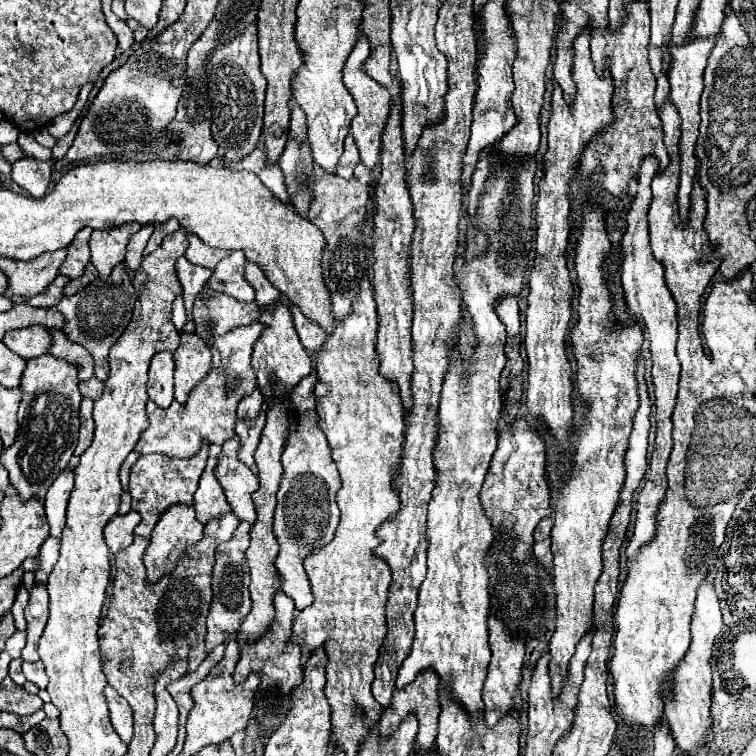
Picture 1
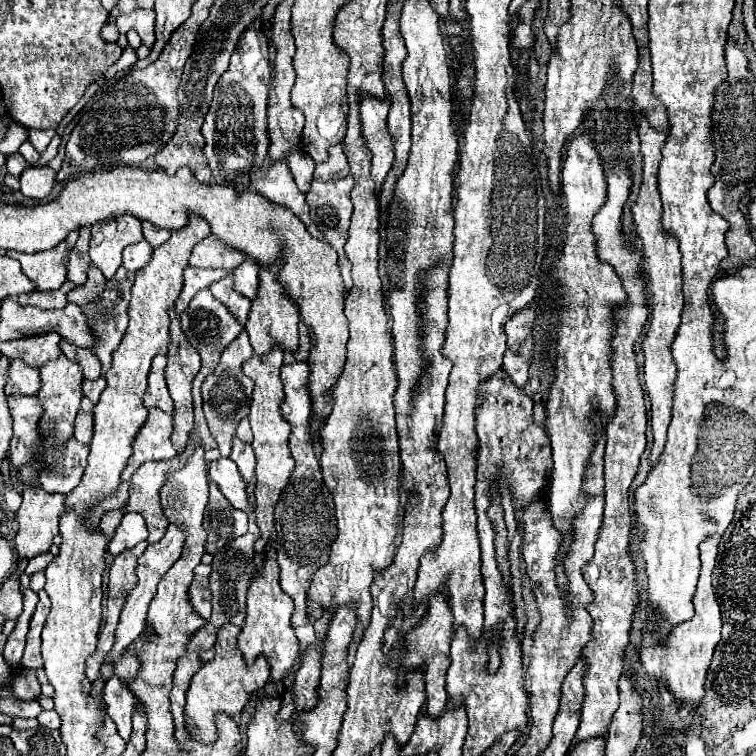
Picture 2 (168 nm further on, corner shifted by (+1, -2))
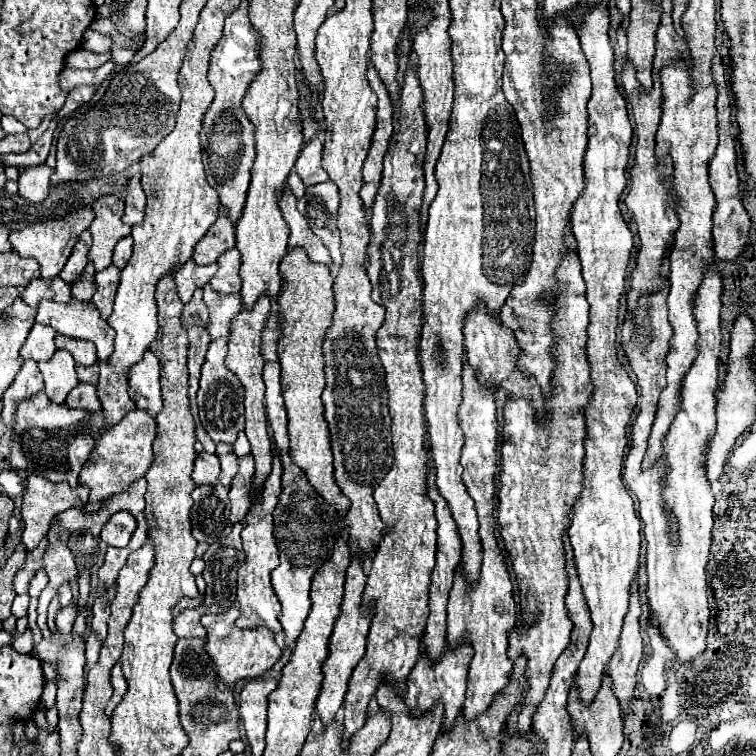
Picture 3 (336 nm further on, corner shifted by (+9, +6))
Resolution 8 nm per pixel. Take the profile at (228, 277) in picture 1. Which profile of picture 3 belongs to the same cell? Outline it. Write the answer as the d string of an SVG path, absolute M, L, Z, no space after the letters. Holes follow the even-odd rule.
M206 284L204 286L204 304L208 306L208 312L210 312L210 318L208 318L210 320L208 322L210 338L216 340L216 338L228 336L230 322L240 312L240 304L242 304L240 294L216 294Z

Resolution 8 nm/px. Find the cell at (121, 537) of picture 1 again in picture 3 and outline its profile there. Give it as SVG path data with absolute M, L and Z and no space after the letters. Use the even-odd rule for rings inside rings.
M118 512L104 524L100 538L108 546L124 548L124 546L128 546L134 528L136 528L136 520L132 518L132 514L130 512Z

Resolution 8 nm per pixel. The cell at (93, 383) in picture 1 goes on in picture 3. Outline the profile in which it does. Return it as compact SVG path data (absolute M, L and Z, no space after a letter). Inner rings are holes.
M98 364L92 366L76 366L78 380L88 382L88 384L98 384Z

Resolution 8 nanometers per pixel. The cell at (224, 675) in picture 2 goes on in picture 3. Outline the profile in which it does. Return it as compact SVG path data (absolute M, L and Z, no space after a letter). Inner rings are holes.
M232 606L224 614L206 614L202 618L202 626L208 632L208 636L206 636L206 652L210 654L212 662L216 664L218 678L226 686L232 686L236 680L246 678L246 676L262 676L282 656L282 648L276 644L276 638L272 634L272 630L268 630L268 628L240 630L234 624L238 616L240 616L240 610L236 606Z

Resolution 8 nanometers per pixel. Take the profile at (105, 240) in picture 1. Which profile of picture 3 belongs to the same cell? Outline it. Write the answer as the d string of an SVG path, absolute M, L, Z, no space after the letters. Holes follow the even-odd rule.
M116 194L100 196L92 206L96 218L88 228L94 240L88 252L88 260L94 264L96 270L104 270L112 264L112 252L116 242L130 234L130 226L122 222L124 202Z

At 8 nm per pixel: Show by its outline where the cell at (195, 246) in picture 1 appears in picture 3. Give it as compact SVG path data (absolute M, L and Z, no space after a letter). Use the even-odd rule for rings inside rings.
M220 214L218 220L212 224L212 228L208 228L204 238L196 244L192 260L202 266L216 262L216 258L228 248L234 248L234 244L236 244L234 226L226 214Z

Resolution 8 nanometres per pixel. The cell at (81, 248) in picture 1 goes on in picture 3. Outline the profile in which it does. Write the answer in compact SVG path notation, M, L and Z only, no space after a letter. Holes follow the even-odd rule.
M86 230L86 232L80 236L80 240L76 242L76 246L74 246L74 250L72 250L66 266L64 266L64 270L60 272L60 276L62 276L64 282L72 284L72 282L78 280L78 276L80 276L82 270L84 270L84 266L88 264L86 254L88 254L90 244L92 244L92 238L90 238L90 232Z

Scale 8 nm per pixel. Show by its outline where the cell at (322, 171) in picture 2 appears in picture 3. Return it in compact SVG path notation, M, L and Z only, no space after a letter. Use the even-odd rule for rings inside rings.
M314 136L312 140L304 144L304 150L298 154L298 160L294 166L304 186L312 186L312 184L328 180L328 174L322 170L320 160L322 160L322 142Z

